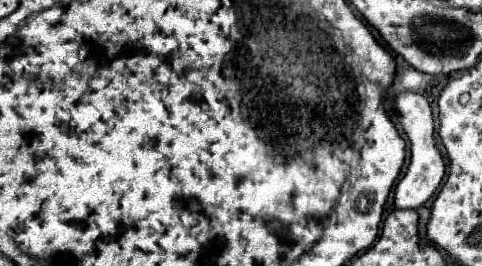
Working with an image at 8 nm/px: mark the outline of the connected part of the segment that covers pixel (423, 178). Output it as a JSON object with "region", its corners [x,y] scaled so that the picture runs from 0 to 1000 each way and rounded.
{"region":[[[836,346],[820,368],[820,398],[828,414],[828,451],[832,474],[840,489],[840,504],[849,511],[849,541],[853,541],[853,609],[849,609],[849,639],[840,647],[840,662],[828,677],[824,707],[820,707],[820,774],[824,782],[869,782],[873,767],[882,767],[911,707],[919,662],[923,662],[923,602],[907,556],[902,534],[902,451],[898,451],[898,421],[890,383],[861,346]]]}

